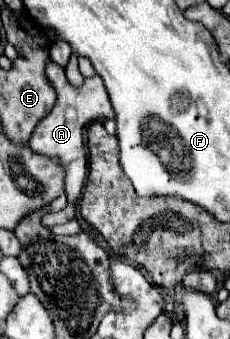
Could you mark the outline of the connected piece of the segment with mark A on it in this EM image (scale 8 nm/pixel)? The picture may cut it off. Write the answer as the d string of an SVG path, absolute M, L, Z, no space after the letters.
M47 61L47 79L51 81L51 85L57 91L57 103L51 109L51 113L41 119L31 135L29 147L39 153L39 155L47 155L55 161L59 161L65 169L65 193L69 203L75 203L81 195L85 180L87 177L88 157L83 144L83 127L87 127L91 121L107 121L107 119L115 119L107 89L103 85L103 81L99 79L99 75L87 77L85 83L81 87L73 87L67 77L63 67L59 67L53 61Z

